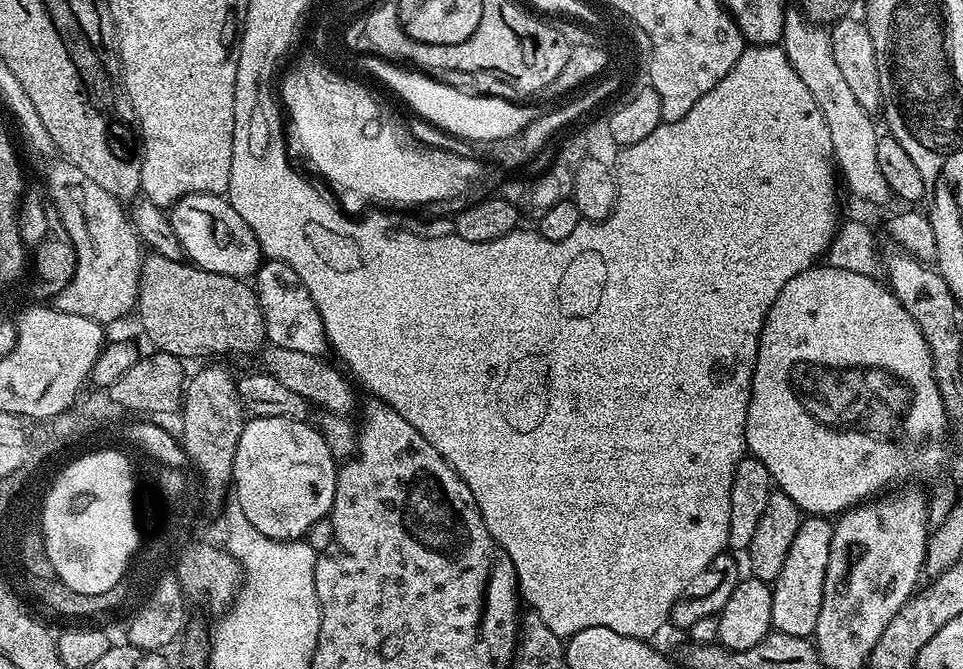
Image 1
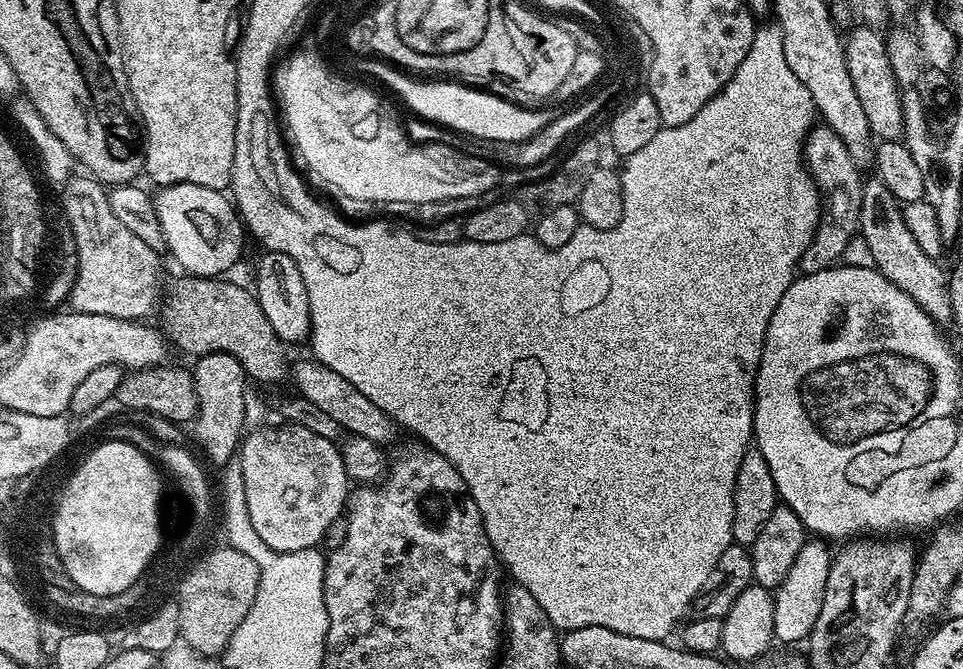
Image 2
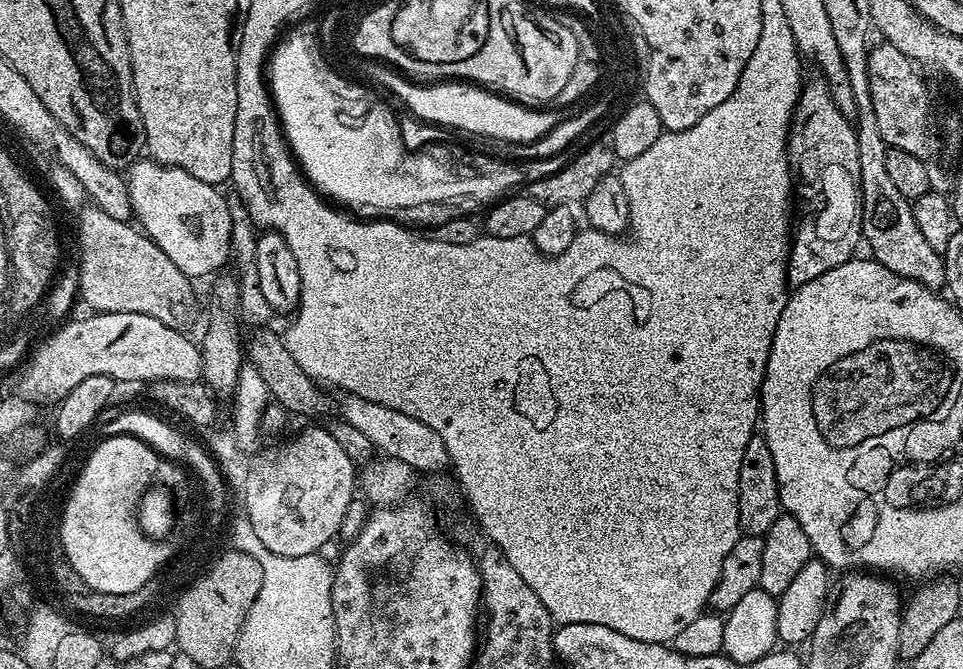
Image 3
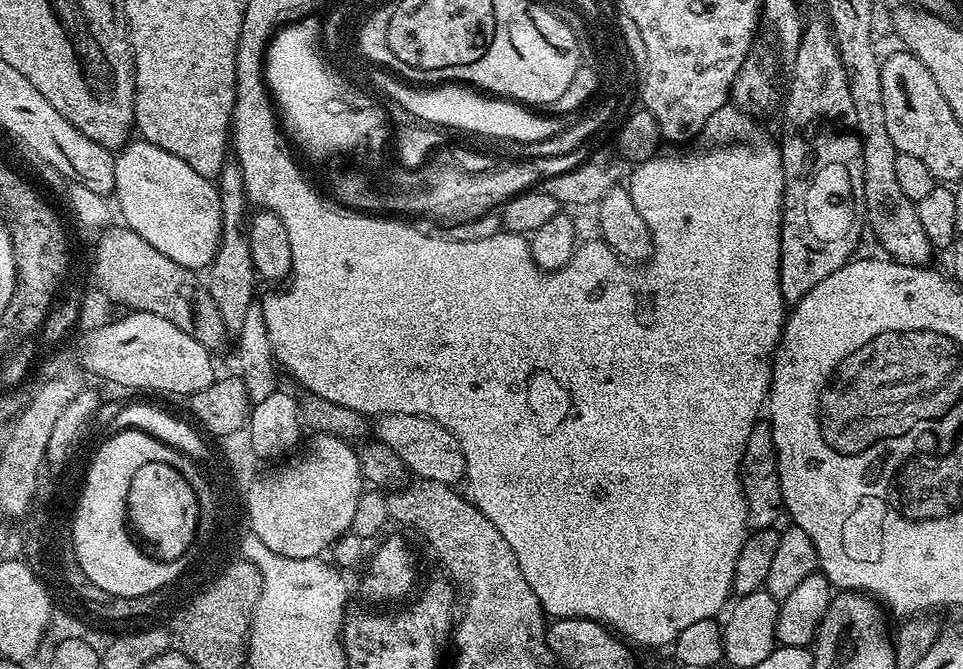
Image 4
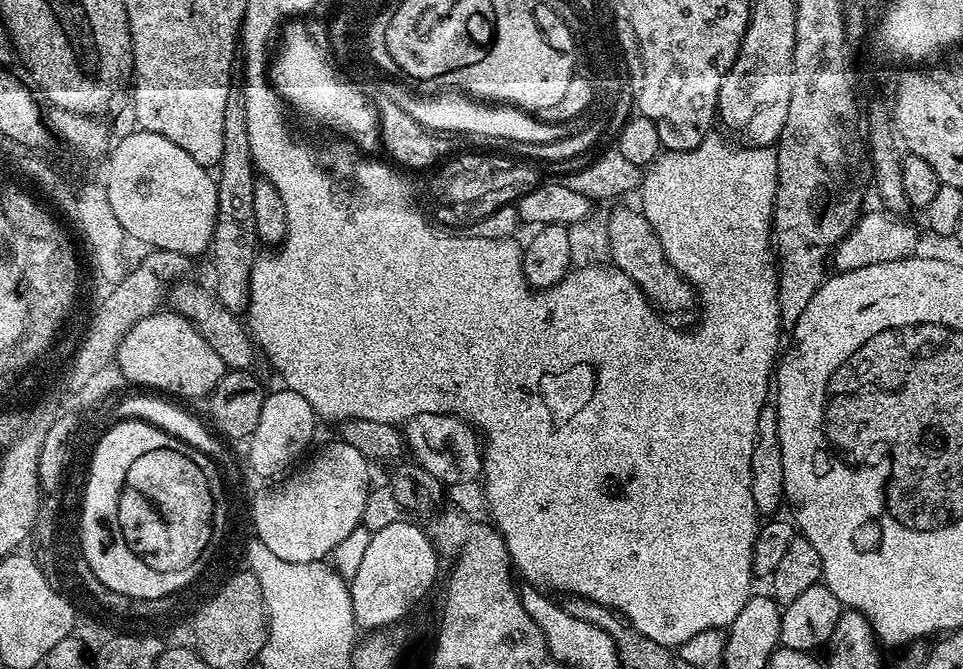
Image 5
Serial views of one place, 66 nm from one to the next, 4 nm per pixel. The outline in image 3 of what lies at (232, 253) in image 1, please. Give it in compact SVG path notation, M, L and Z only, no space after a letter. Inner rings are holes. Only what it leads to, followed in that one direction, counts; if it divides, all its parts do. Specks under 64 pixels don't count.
M141 158L127 171L126 179L131 198L132 211L145 235L158 245L178 270L191 280L219 273L232 254L231 220L225 195L213 184L188 174L181 168L166 168L151 158Z

